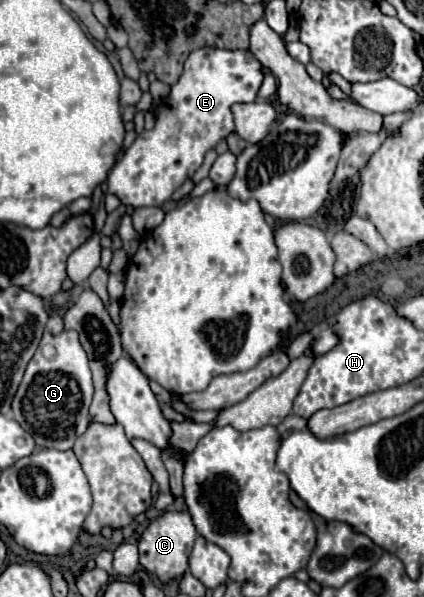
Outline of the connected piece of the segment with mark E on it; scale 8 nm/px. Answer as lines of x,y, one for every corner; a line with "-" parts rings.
202,48
194,50
190,58
184,62
184,72
180,80
172,86
164,104
156,110
156,124
152,130
144,130
134,144
122,154
112,172
108,174
108,192
118,196
118,200
126,206
162,206
172,198
174,190
184,184
204,162
204,156
210,148
214,148
222,138
226,138
234,130
230,106
236,102
252,102
256,100
256,92
262,84
262,64
250,54
242,50
218,50
218,48

